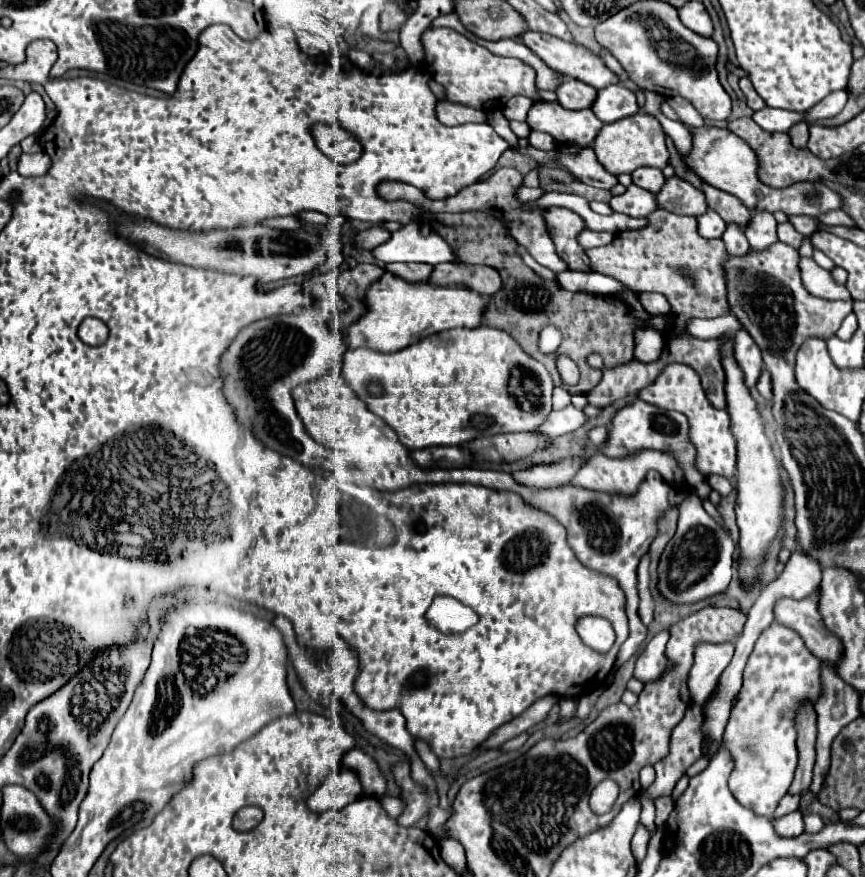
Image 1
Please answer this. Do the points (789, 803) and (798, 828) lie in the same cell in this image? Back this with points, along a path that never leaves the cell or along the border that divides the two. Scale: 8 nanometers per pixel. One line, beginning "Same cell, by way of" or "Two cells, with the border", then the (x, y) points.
Two cells, with the border (772, 819), (778, 819), (782, 816), (786, 816), (786, 814), (791, 814), (794, 813), (796, 810), (799, 810)

